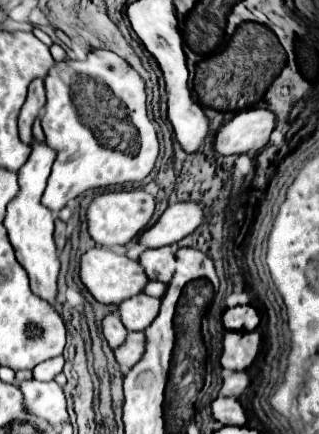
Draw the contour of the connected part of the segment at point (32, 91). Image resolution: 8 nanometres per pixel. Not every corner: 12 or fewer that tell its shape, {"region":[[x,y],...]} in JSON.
{"region":[[33,79],[19,111],[19,139],[31,143],[31,125],[45,103],[43,79]]}

